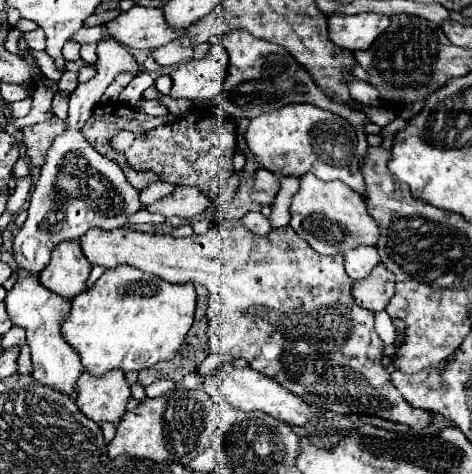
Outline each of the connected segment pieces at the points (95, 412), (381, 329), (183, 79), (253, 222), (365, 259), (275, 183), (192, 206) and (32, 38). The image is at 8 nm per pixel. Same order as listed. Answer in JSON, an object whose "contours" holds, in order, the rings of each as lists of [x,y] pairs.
{"contours":[[[[114,369],[110,373],[106,373],[104,377],[94,377],[88,371],[84,371],[78,381],[76,381],[76,403],[80,407],[80,411],[94,419],[96,423],[102,421],[112,421],[114,425],[122,419],[122,415],[126,413],[126,401],[130,399],[130,383],[124,377],[122,369]]],[[[386,311],[376,313],[376,331],[378,331],[378,335],[382,337],[382,341],[386,345],[392,345],[394,343],[396,331],[394,331],[394,325],[392,325],[392,317]]],[[[222,43],[210,47],[202,59],[180,63],[172,71],[172,97],[180,99],[212,99],[222,91],[222,83],[228,71],[228,51]]],[[[254,211],[254,213],[246,213],[242,217],[242,223],[248,231],[256,233],[256,235],[268,235],[270,233],[270,221],[260,213],[260,211]]],[[[356,247],[344,255],[346,273],[354,281],[368,277],[378,263],[380,263],[380,255],[378,255],[376,247]]],[[[256,169],[254,173],[254,187],[252,187],[252,201],[258,205],[272,205],[276,193],[280,189],[278,175],[270,171]]],[[[178,185],[170,195],[156,201],[154,205],[146,207],[150,213],[160,213],[164,217],[194,217],[210,207],[212,199],[204,195],[198,187],[192,185]]],[[[30,31],[30,33],[24,33],[24,39],[26,39],[28,47],[38,49],[38,51],[44,51],[44,43],[46,43],[46,39],[44,39],[42,31]]]]}

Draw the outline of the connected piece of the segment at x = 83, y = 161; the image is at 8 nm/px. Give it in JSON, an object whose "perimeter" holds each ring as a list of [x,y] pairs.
{"perimeter":[[[106,39],[106,43],[98,45],[96,77],[78,85],[76,91],[70,93],[66,129],[54,139],[52,147],[46,153],[46,163],[42,165],[40,179],[30,195],[28,219],[14,237],[16,263],[20,269],[34,277],[42,271],[42,267],[46,267],[52,249],[60,241],[78,239],[94,227],[102,231],[124,227],[128,217],[142,209],[138,191],[126,181],[122,169],[114,161],[102,157],[82,135],[82,127],[92,117],[92,111],[98,105],[104,89],[120,71],[132,71],[134,75],[138,75],[140,67],[136,65],[130,51],[126,51],[126,47],[118,47],[116,43],[110,43],[110,39]]]}

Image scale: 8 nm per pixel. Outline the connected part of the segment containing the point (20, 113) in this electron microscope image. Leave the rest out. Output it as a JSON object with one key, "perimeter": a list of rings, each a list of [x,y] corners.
{"perimeter":[[[22,99],[22,101],[16,101],[16,103],[8,103],[8,107],[12,107],[12,113],[14,113],[14,119],[16,119],[16,117],[24,117],[24,115],[30,113],[32,101],[30,99]]]}

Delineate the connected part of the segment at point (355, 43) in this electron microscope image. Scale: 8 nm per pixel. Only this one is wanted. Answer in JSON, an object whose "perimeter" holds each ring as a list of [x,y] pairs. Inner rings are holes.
{"perimeter":[[[334,13],[328,17],[330,39],[338,47],[344,47],[350,51],[368,49],[372,41],[382,31],[386,31],[388,25],[390,25],[390,17],[380,13],[362,13],[362,15]]]}

